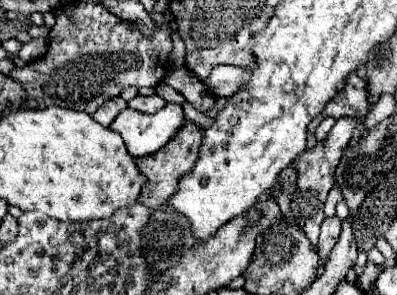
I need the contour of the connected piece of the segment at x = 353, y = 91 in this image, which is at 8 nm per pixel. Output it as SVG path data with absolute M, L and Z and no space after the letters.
M352 74L348 78L348 84L344 88L344 92L340 92L340 96L336 96L334 100L328 102L328 106L324 108L322 116L318 116L316 120L310 122L308 132L314 134L316 126L322 122L322 118L342 118L342 116L350 116L350 118L364 118L364 114L368 114L368 90L366 90L366 82L362 78L358 78L356 74Z

